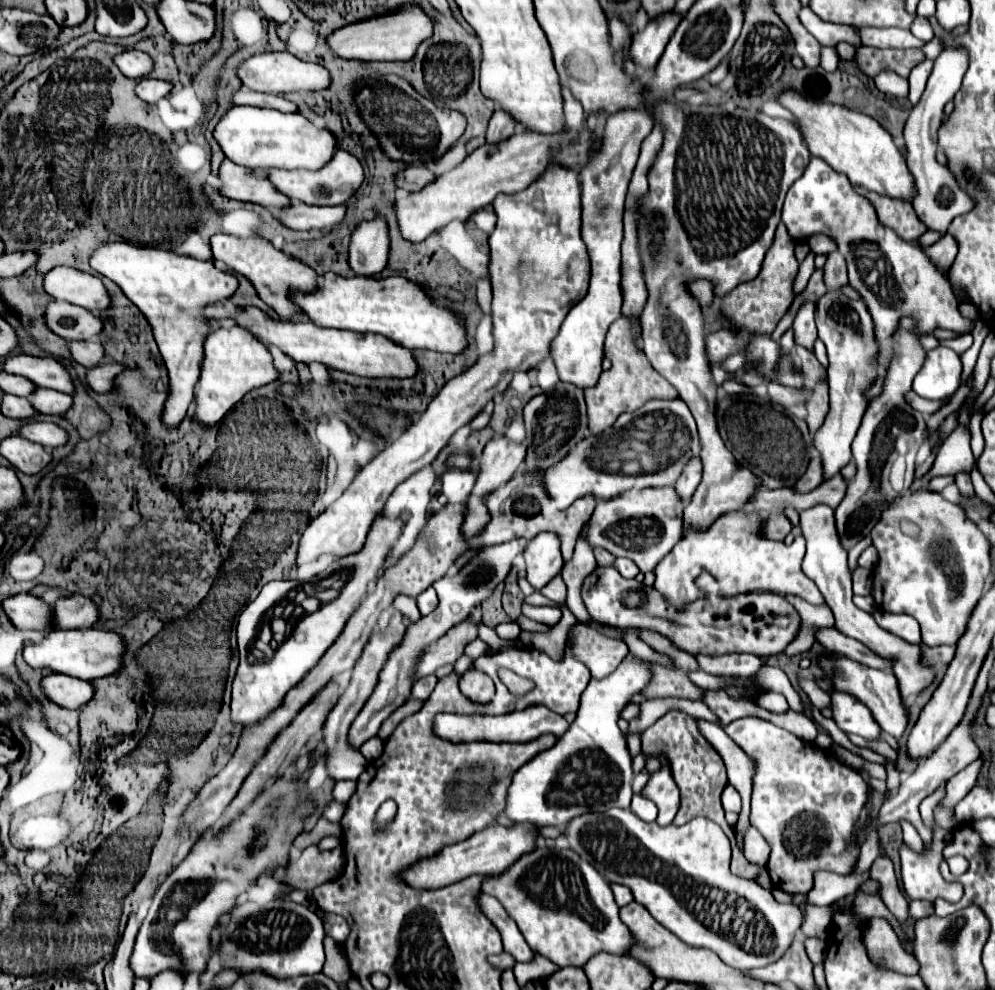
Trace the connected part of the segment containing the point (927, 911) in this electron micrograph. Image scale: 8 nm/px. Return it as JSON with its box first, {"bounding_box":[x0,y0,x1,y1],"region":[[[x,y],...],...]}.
{"bounding_box":[909,900,934,920],"region":[[[913,900],[909,903],[909,916],[916,920],[934,914],[933,904],[922,900]]]}

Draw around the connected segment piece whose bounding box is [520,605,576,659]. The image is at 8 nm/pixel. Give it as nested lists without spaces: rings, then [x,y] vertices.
[[[558,605],[558,607],[562,611],[562,619],[548,633],[530,633],[530,631],[522,631],[520,633],[520,641],[526,647],[542,649],[552,659],[562,659],[562,649],[564,649],[564,643],[566,643],[566,633],[576,625],[576,617],[568,609],[568,605]]]

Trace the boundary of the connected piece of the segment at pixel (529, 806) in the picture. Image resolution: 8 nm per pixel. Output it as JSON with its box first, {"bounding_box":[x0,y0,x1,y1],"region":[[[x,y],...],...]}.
{"bounding_box":[504,653,654,827],"region":[[[628,653],[614,673],[592,679],[582,693],[576,721],[558,737],[556,745],[538,753],[522,765],[508,787],[504,815],[514,823],[532,823],[536,827],[564,827],[572,815],[590,811],[608,811],[608,807],[628,807],[632,799],[632,757],[626,737],[618,727],[622,709],[630,699],[648,687],[654,667],[642,657]]]}

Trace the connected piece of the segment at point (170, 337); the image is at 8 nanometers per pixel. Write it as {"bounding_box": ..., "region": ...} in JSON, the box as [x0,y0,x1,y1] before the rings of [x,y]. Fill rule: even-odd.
{"bounding_box":[88,241,238,429],"region":[[[122,241],[102,243],[90,253],[88,263],[100,275],[112,279],[150,321],[170,377],[170,393],[160,419],[166,429],[178,429],[194,399],[194,385],[200,377],[202,343],[210,321],[200,309],[228,299],[238,287],[236,277],[216,269],[212,261],[176,255],[166,249],[136,247]]]}

